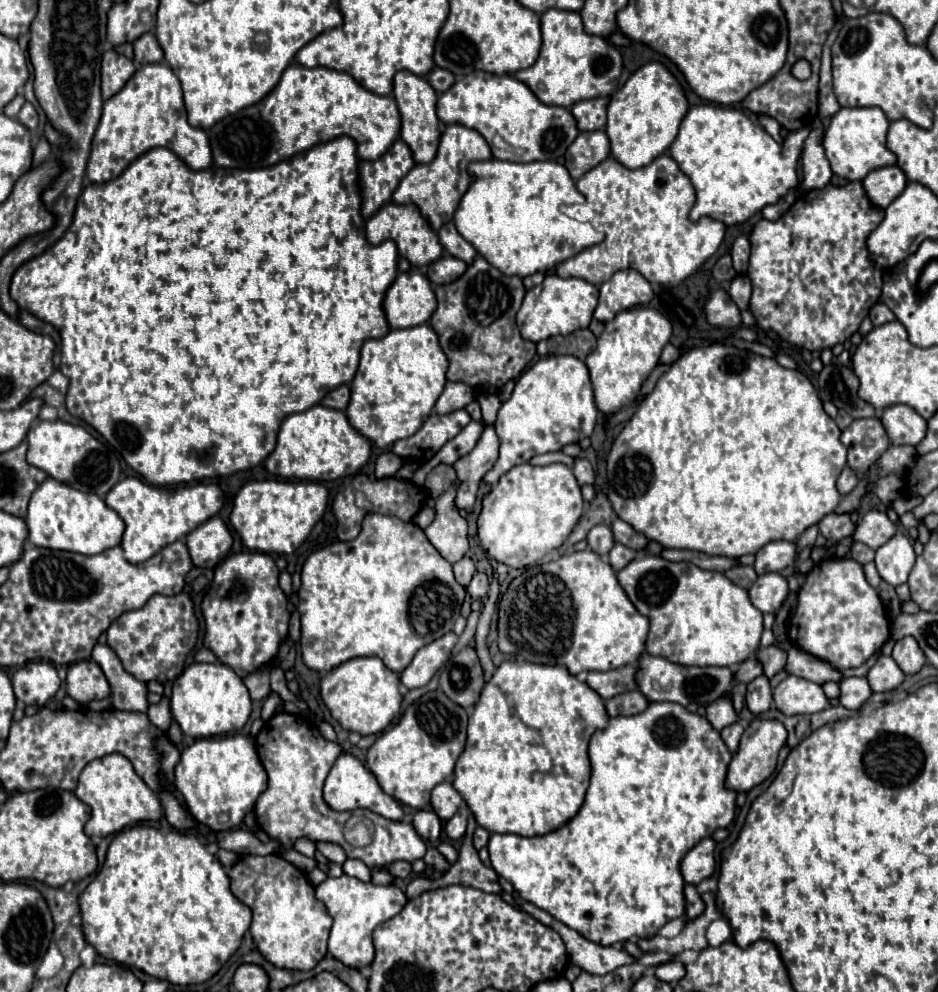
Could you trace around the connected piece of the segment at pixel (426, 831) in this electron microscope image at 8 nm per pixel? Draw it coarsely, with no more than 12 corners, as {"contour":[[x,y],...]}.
{"contour":[[420,810],[412,818],[424,840],[438,840],[442,820],[434,810]]}

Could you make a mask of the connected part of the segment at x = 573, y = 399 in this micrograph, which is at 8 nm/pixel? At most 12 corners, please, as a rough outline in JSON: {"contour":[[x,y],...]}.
{"contour":[[546,356],[496,418],[498,482],[594,432],[588,368]]}

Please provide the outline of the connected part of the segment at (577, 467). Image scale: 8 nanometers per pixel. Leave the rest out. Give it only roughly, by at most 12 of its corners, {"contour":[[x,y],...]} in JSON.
{"contour":[[586,458],[574,464],[574,476],[580,486],[594,482],[594,470]]}

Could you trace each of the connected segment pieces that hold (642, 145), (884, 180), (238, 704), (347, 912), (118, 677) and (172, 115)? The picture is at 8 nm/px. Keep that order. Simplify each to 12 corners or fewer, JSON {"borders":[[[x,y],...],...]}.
{"borders":[[[660,62],[608,104],[612,156],[640,168],[664,154],[688,112]],[[898,166],[872,170],[864,178],[868,198],[886,208],[906,188]],[[190,664],[172,716],[192,738],[242,730],[252,702],[226,664]],[[328,878],[328,950],[350,968],[374,960],[372,930],[408,902],[394,886]],[[96,644],[116,710],[146,712],[146,684],[122,668],[116,652]],[[144,64],[104,102],[86,168],[114,180],[170,148],[192,170],[212,164],[188,124],[180,80]]]}

